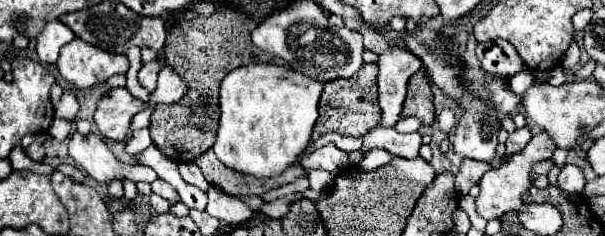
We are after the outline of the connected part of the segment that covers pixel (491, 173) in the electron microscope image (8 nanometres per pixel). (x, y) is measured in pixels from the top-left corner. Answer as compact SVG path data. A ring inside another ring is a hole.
M540 132L540 134L532 136L528 146L520 154L514 154L504 166L500 166L496 170L488 170L486 176L480 180L480 196L476 198L478 214L486 220L494 220L494 218L500 218L508 210L522 210L522 206L524 206L522 196L528 194L528 190L532 186L532 180L530 180L532 166L540 160L548 160L554 150L556 150L556 146L552 144L550 136L546 132Z

